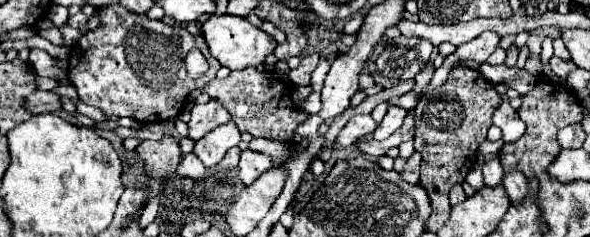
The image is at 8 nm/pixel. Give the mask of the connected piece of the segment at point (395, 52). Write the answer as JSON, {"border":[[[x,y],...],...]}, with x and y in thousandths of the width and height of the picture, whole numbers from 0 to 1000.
{"border":[[[668,156],[644,173],[624,241],[624,300],[647,367],[702,333],[732,232],[732,181],[708,156]]]}

